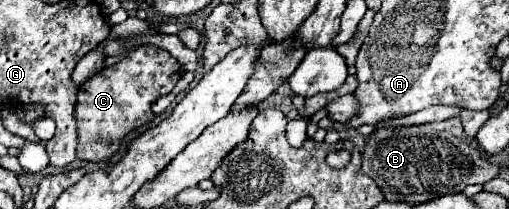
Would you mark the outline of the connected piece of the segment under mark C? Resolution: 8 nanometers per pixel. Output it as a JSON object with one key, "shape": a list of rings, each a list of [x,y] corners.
{"shape":[[[141,45],[131,53],[125,53],[117,63],[107,65],[105,69],[101,69],[97,75],[93,75],[91,79],[87,79],[79,91],[77,91],[77,103],[75,103],[75,121],[77,121],[77,157],[85,159],[85,161],[107,161],[117,149],[121,139],[133,131],[135,127],[141,127],[145,123],[149,123],[155,115],[151,111],[151,103],[169,93],[175,83],[181,77],[181,65],[177,63],[177,59],[173,55],[169,55],[169,51],[165,49],[157,49],[155,45]]]}

